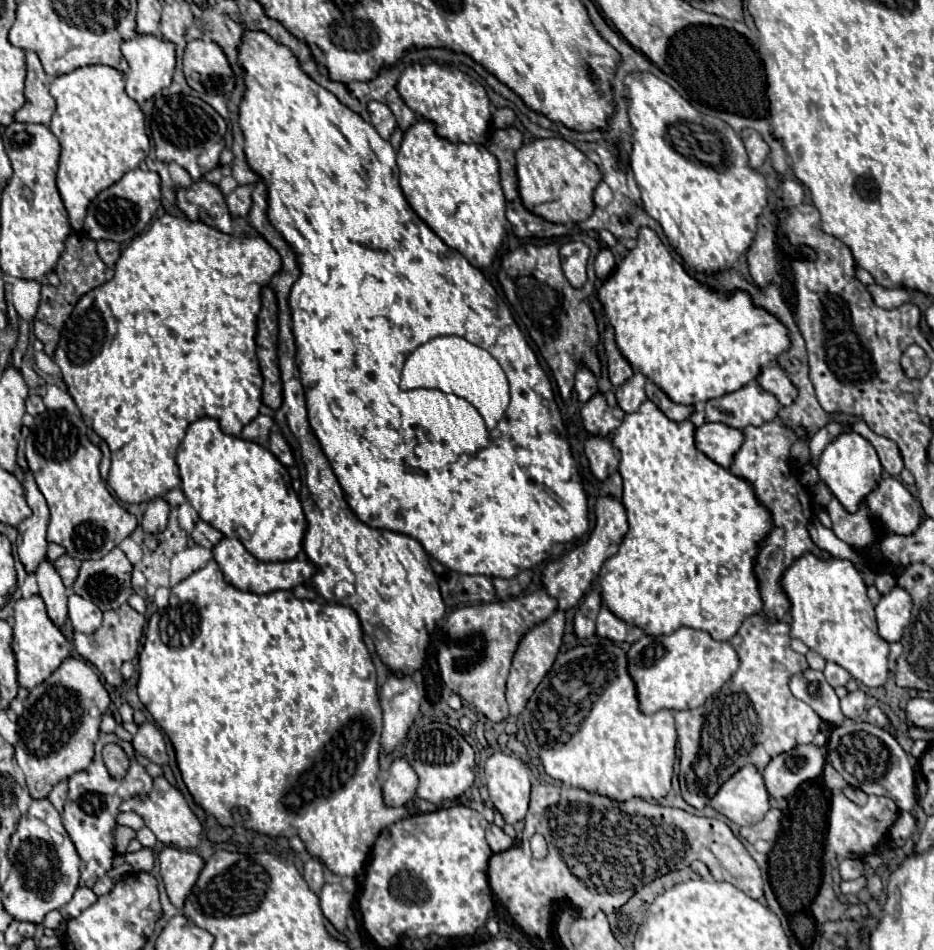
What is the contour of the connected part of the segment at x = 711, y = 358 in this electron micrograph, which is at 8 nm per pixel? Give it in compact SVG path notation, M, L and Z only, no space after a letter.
M643 227L639 229L639 237L637 237L637 247L631 249L627 253L627 257L617 265L617 271L613 271L613 275L601 285L599 289L599 299L605 307L605 315L609 317L609 323L613 325L615 329L615 341L617 341L617 347L619 351L623 353L623 357L631 363L631 367L635 371L641 371L647 379L651 379L655 385L659 385L675 403L683 403L683 405L695 405L695 403L701 403L701 401L707 401L707 399L715 399L715 397L723 397L727 393L733 393L737 389L741 389L743 385L747 385L749 381L755 381L757 375L761 373L763 367L767 367L771 361L777 361L777 357L781 353L785 353L789 347L791 347L791 339L789 339L789 331L787 327L769 311L757 307L751 299L751 295L747 291L741 291L741 289L735 289L731 295L723 293L723 291L713 291L711 287L707 287L705 283L699 283L695 277L691 277L687 273L687 269L673 259L671 251L663 245L663 241L659 239L659 235L651 229L651 227Z

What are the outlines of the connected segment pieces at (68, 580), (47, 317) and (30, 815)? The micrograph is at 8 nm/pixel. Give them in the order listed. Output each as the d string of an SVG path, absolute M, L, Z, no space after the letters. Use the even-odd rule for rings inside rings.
M61 555L57 561L53 561L53 565L61 575L65 587L71 587L79 575L79 561L75 561L71 555Z
M73 233L73 235L69 235L69 239L65 243L65 253L57 263L55 273L57 273L61 283L59 283L59 287L53 287L53 285L41 287L41 303L39 303L39 311L35 315L35 321L33 321L33 333L45 345L45 353L49 357L53 357L57 343L59 343L59 337L61 337L61 329L63 329L65 321L69 319L75 303L81 299L81 295L107 283L115 271L113 271L113 267L107 267L101 261L101 257L97 255L97 243L93 239ZM75 237L77 237L77 253L75 253Z
M33 799L29 811L21 817L15 835L11 837L7 853L13 869L3 883L3 909L19 921L41 923L45 913L61 909L77 889L79 879L79 855L73 841L63 829L61 815L53 803L45 799ZM61 873L69 873L69 883L59 883Z

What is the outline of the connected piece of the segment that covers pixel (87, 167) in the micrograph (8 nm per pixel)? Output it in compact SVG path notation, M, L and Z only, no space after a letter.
M87 65L55 77L51 95L57 101L57 111L49 129L61 143L57 189L69 211L71 227L79 233L89 201L147 157L151 145L145 131L145 115L137 101L125 93L123 73L109 65Z

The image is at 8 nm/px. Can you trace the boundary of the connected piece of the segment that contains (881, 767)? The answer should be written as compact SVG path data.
M853 721L847 725L839 725L829 735L827 755L831 765L841 773L841 777L851 785L861 789L867 795L883 795L895 801L901 811L913 813L917 807L915 797L915 779L913 767L909 763L907 753L901 749L897 739L875 725L865 721Z

